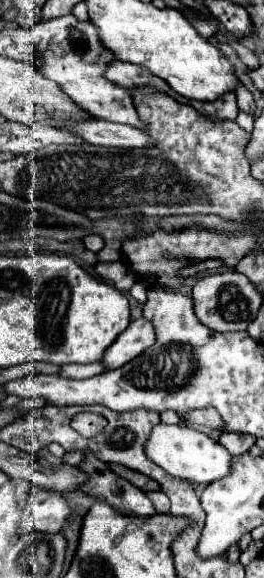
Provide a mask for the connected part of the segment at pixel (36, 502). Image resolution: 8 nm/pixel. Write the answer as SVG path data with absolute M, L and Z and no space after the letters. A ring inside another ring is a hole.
M37 490L29 496L29 504L23 512L17 534L23 536L23 534L29 534L31 530L59 532L69 514L71 514L71 508L65 502L63 494L53 494L49 490Z

